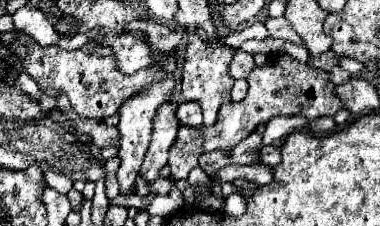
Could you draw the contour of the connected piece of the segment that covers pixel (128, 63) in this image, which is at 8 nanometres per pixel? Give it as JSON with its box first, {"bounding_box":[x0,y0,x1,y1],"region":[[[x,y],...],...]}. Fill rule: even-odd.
{"bounding_box":[99,32,153,74],"region":[[[111,32],[105,36],[99,36],[99,44],[109,46],[117,58],[117,70],[121,74],[135,74],[149,64],[153,64],[151,50],[149,50],[149,38],[145,32]]]}

